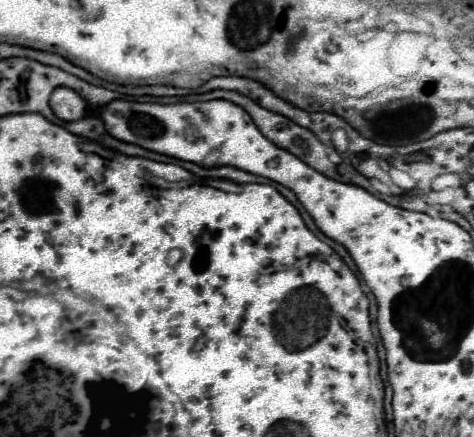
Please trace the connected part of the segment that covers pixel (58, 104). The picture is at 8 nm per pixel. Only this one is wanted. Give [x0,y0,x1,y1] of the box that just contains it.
[51,88,85,122]

